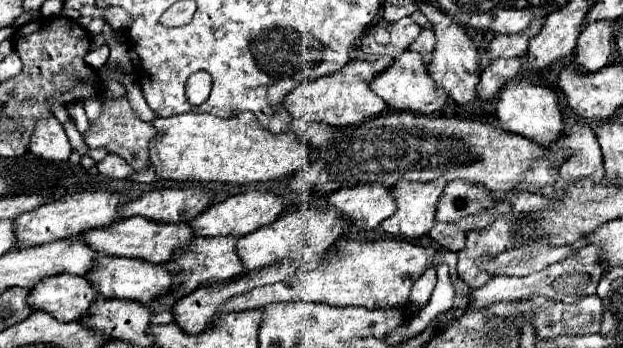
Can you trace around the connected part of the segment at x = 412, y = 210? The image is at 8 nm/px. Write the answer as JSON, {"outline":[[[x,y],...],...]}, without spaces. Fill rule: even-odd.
{"outline":[[[398,181],[392,187],[398,209],[380,227],[394,237],[416,239],[428,233],[436,223],[436,205],[448,181]]]}

